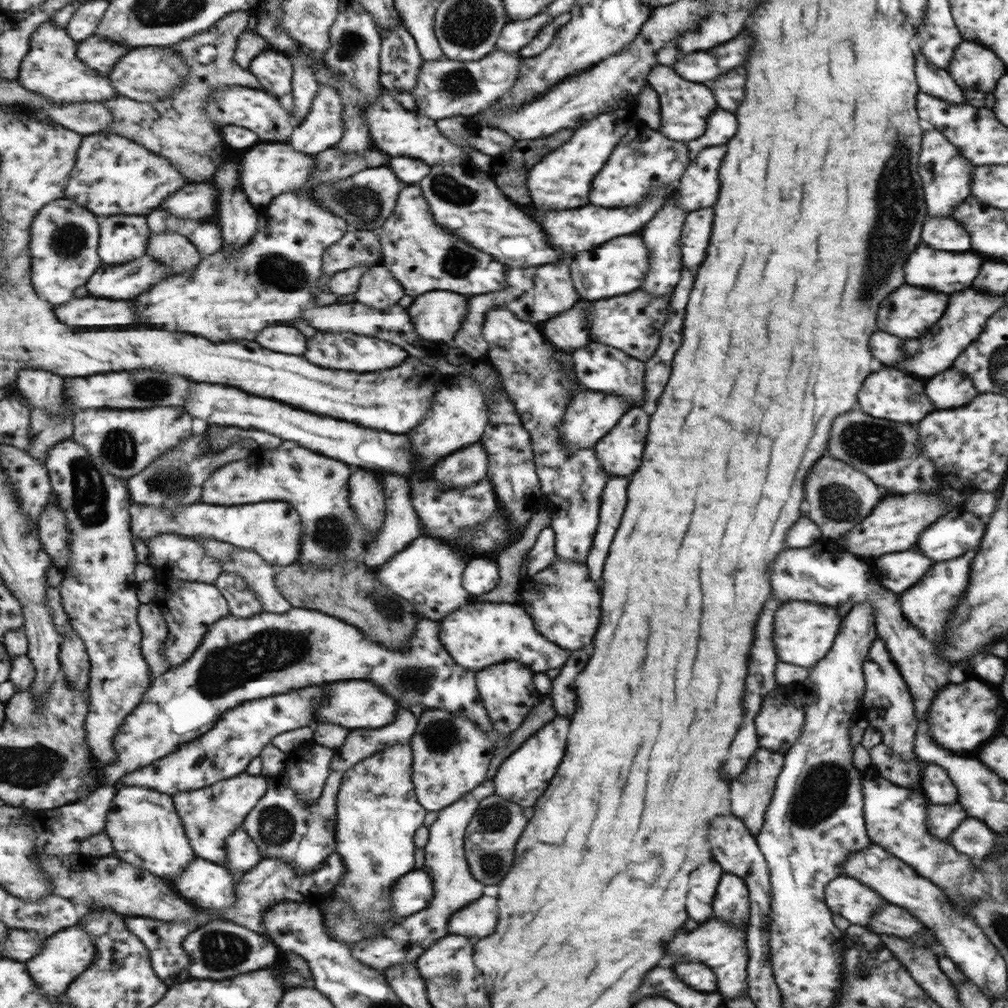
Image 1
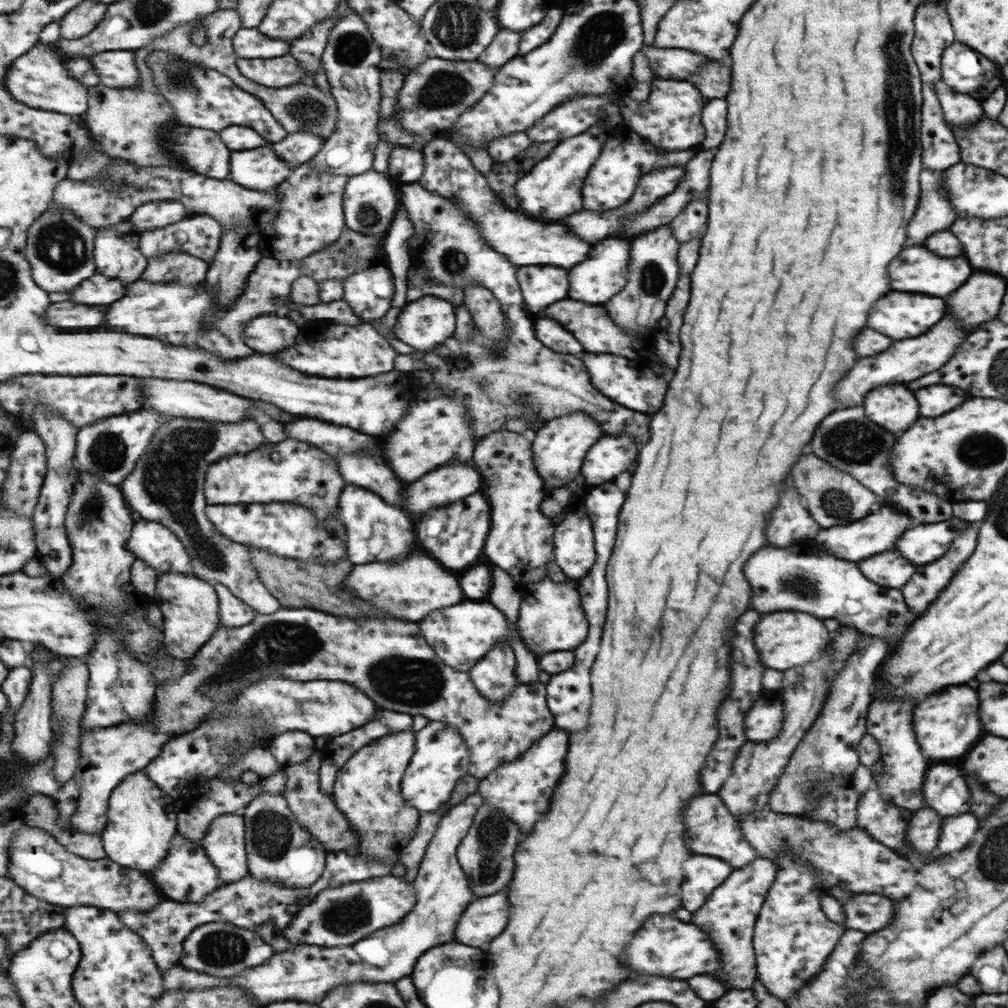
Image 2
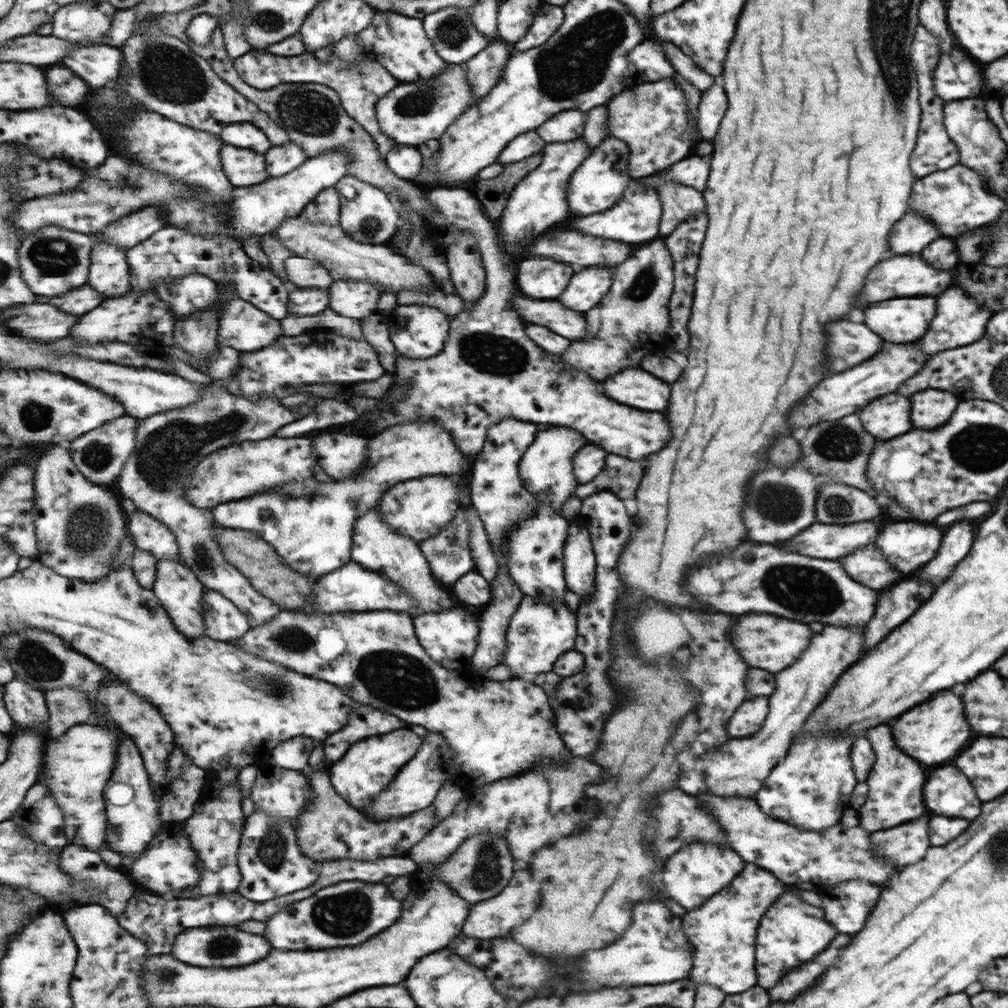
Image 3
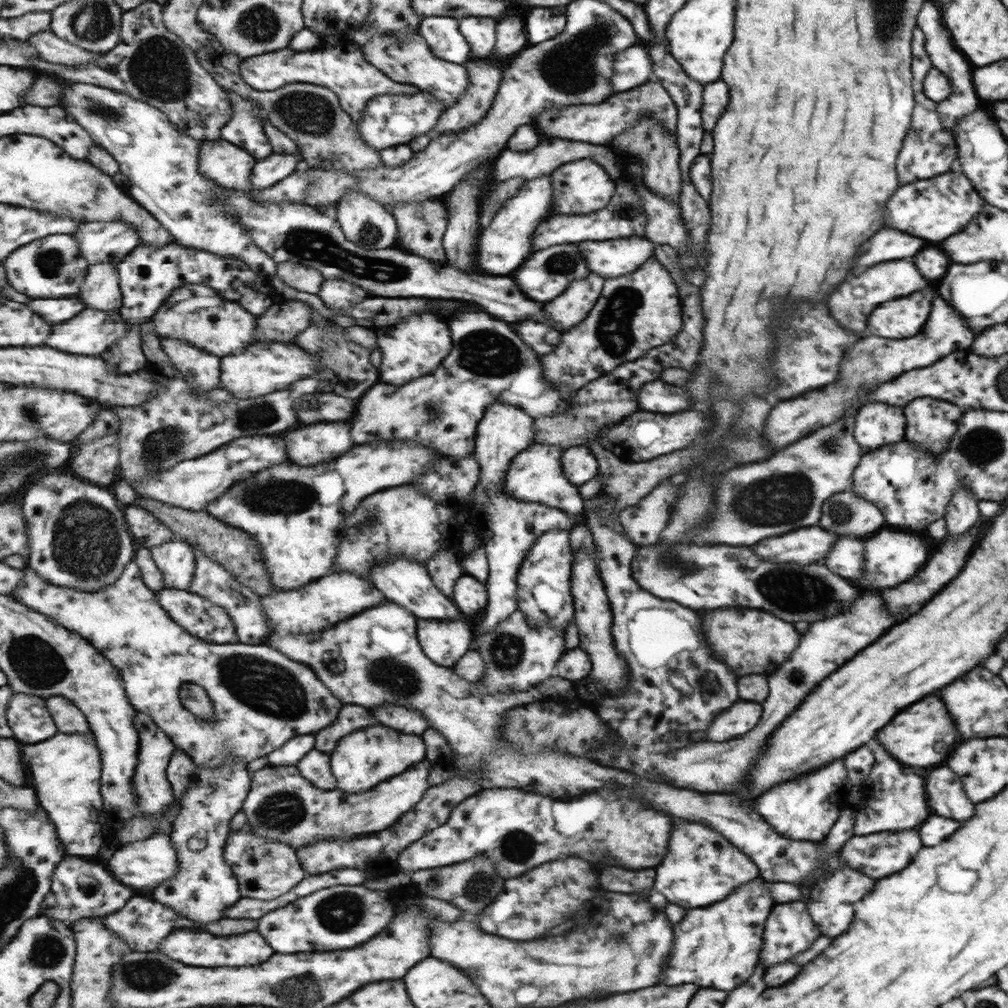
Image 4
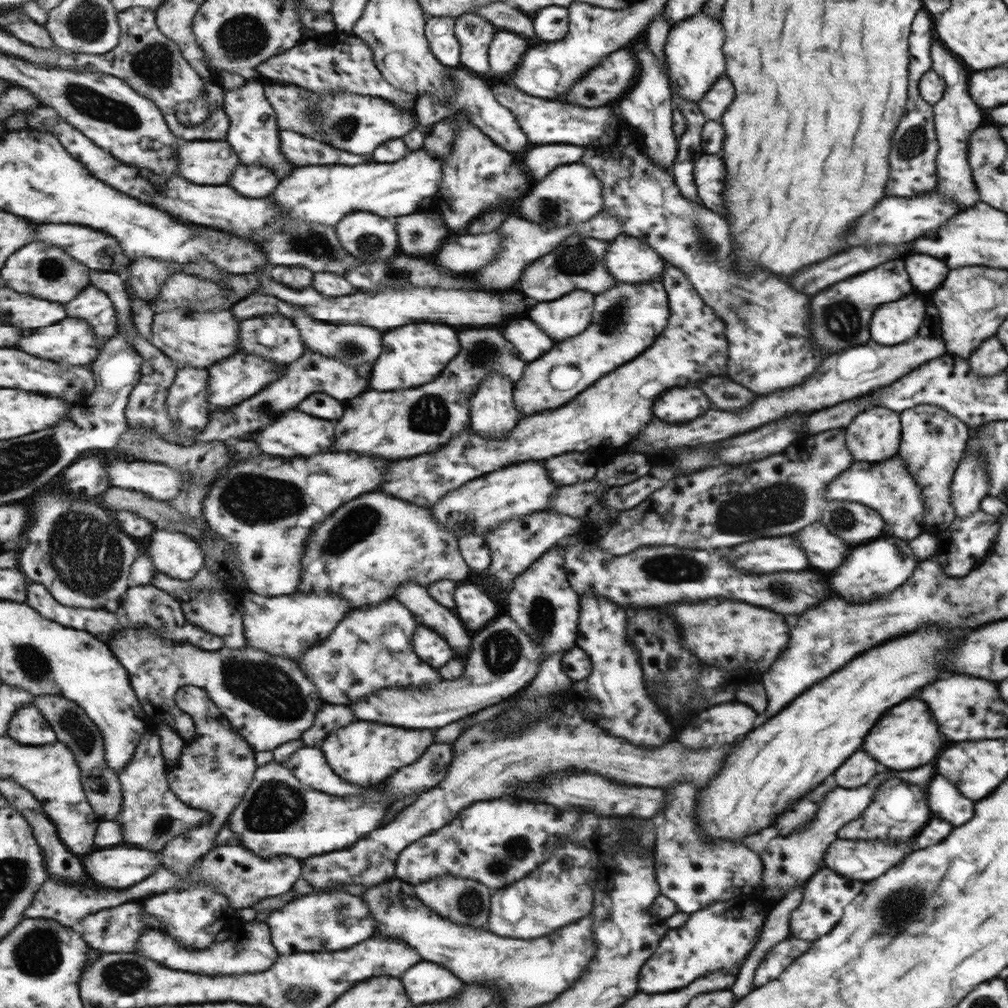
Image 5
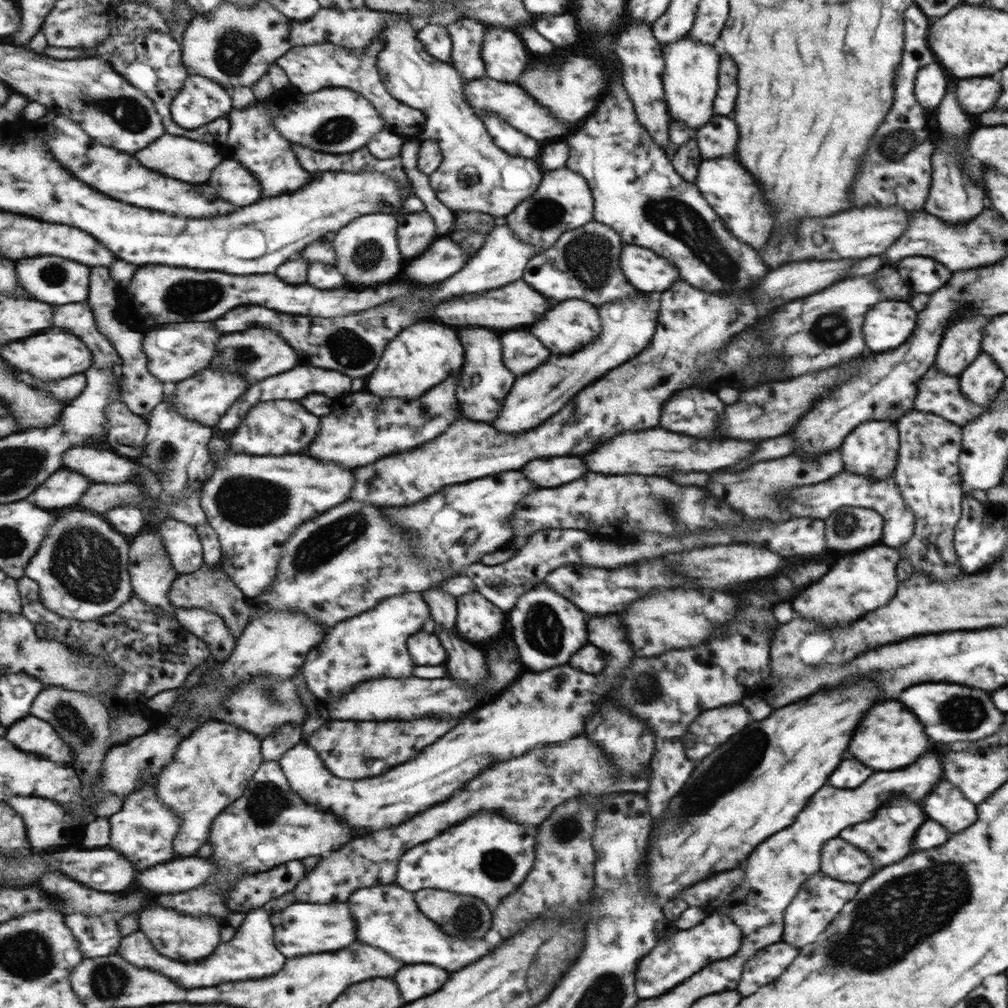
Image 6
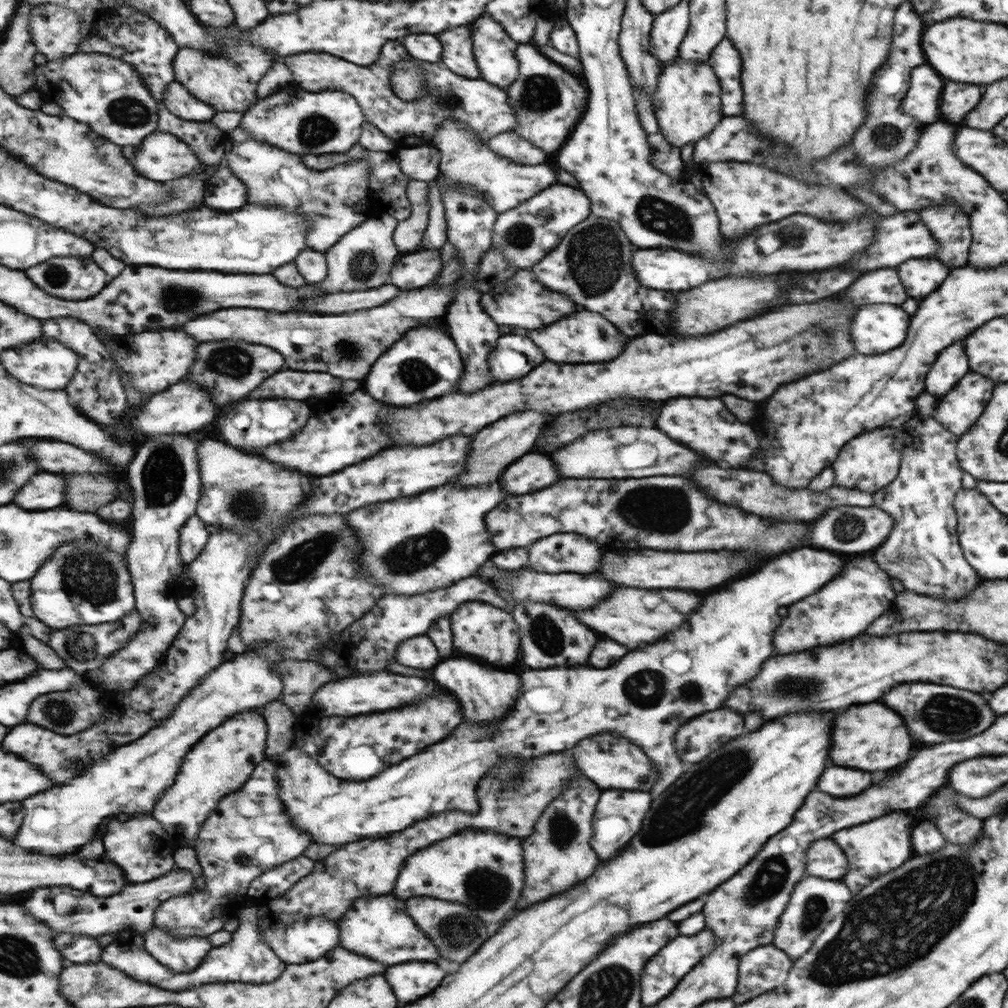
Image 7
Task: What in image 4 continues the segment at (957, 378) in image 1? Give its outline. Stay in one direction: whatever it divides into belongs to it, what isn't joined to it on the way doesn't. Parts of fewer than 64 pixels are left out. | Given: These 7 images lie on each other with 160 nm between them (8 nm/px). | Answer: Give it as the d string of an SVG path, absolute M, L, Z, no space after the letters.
M935 398L913 399L903 408L907 422L904 440L929 455L943 455L959 428L962 410Z

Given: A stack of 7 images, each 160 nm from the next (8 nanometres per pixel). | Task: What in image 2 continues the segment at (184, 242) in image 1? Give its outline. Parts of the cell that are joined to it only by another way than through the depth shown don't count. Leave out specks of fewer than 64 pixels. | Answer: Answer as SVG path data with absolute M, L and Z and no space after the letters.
M184 251L168 252L162 256L154 256L149 258L149 266L142 275L142 279L149 282L187 282L189 286L198 286L207 279L207 271L210 269L210 263L197 258L193 254L187 254Z

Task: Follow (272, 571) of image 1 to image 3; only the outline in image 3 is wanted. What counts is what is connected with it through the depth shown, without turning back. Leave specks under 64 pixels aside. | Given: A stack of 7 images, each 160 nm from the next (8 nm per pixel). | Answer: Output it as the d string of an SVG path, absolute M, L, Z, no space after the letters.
M223 381L200 385L200 392L200 399L191 406L139 419L136 451L120 474L119 490L123 492L120 498L130 499L137 509L168 525L178 538L180 559L192 568L207 590L220 592L234 602L247 615L252 627L261 626L285 609L260 593L239 568L225 559L222 546L214 535L216 525L211 512L193 506L184 496L193 482L193 464L197 466L201 458L237 442L271 438L283 426L295 422L295 414L291 414L277 398L251 402L233 396Z

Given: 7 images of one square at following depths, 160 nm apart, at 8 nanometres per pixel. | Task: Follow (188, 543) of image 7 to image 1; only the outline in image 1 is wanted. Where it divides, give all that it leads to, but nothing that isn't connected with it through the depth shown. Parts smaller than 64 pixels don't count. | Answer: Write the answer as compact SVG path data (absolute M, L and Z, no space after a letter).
M169 579L155 601L163 609L168 637L162 653L171 666L191 659L218 620L230 615L228 600L215 584Z

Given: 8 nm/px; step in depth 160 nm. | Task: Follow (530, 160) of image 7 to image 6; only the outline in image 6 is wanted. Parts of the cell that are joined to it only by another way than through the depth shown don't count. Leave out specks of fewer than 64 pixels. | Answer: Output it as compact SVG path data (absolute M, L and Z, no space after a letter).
M484 112L479 114L480 119L487 128L488 135L509 156L518 156L521 158L537 158L540 154L537 140L533 140L525 133L519 132L512 125L503 122L496 114Z

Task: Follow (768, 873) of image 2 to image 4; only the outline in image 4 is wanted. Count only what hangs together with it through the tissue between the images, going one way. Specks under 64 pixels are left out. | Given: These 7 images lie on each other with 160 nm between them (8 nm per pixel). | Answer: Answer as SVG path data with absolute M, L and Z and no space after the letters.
M760 876L737 887L731 895L707 908L687 910L683 920L673 924L673 952L661 968L663 986L701 984L701 988L733 990L737 984L749 978L755 962L759 960L763 943L765 920L774 907L773 899L766 889L766 881Z

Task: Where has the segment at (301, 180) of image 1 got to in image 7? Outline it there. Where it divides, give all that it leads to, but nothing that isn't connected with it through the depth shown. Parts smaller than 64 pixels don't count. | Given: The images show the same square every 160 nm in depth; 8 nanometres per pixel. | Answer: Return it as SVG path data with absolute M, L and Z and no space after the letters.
M154 132L137 147L124 146L122 151L141 176L157 182L183 178L193 168L203 165L189 144L169 133Z

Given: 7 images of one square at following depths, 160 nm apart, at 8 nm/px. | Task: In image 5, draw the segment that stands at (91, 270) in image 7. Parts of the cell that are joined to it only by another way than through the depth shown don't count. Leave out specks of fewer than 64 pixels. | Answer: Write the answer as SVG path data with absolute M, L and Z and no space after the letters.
M39 240L14 252L9 257L9 264L5 263L1 270L1 276L7 280L9 288L21 294L31 294L31 296L61 302L61 304L67 304L73 298L76 299L92 282L92 275L87 266L77 262L61 248L51 244L41 244Z

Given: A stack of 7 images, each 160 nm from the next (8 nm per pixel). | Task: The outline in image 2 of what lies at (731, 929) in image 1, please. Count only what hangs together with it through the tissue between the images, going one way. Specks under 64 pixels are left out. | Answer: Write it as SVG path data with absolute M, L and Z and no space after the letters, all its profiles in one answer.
M653 914L649 916L649 920L645 920L645 930L641 928L641 932L633 936L633 944L625 948L625 964L629 970L633 968L633 972L637 974L655 974L655 976L665 976L665 978L687 980L695 974L721 972L719 962L717 962L719 957L716 955L716 948L713 950L713 946L705 930L693 924L683 924L667 914L661 914L661 920L659 916Z

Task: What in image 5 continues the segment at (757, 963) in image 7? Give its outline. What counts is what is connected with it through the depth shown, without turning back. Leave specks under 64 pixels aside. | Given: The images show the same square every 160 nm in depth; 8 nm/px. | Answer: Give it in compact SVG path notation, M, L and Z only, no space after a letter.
M781 940L773 945L773 950L769 950L765 954L765 964L761 964L761 968L757 968L757 976L753 976L753 984L755 988L759 988L761 984L775 980L785 966L791 964L791 960L795 960L797 956L801 956L811 944L803 942L803 940Z

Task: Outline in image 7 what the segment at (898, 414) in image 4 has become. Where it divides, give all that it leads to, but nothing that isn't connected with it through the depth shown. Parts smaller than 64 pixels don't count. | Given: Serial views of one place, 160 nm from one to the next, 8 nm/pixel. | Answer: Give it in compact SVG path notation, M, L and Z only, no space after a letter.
M890 427L861 433L855 439L849 440L849 443L844 445L843 450L836 457L835 462L830 464L835 473L835 484L845 489L854 489L869 494L888 487L899 474L903 443L903 429L891 429Z

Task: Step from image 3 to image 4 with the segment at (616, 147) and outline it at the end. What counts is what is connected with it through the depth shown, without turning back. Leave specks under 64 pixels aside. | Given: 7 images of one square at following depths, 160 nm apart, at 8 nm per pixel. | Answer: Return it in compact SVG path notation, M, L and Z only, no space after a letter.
M577 160L563 164L551 172L552 188L552 212L557 214L589 214L595 210L601 210L607 206L609 198L613 196L613 180L603 172L599 164L593 160Z

